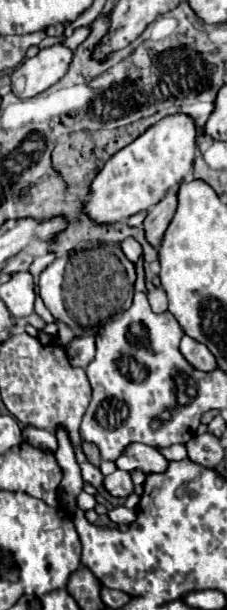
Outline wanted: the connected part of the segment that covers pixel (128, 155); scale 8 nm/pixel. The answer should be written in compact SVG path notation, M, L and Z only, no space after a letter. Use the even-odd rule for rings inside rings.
M176 113L148 127L138 139L114 153L92 179L82 213L94 225L110 225L154 207L170 187L182 183L196 157L196 125L186 113Z

